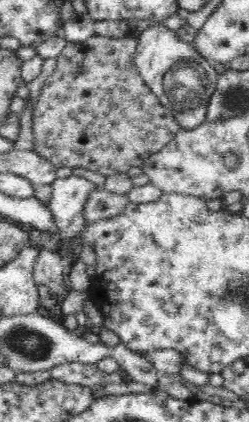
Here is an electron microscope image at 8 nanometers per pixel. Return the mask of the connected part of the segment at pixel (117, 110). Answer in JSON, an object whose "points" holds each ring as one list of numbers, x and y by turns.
{"points":[[97,34,91,36,85,42,67,42,60,55,57,57,57,66,53,70,53,75,47,77,38,96,35,108,33,110,33,137,35,137,35,152,39,153,43,158,50,160,57,168,77,168,83,167,87,170,93,170,97,174,110,177,113,174,127,173,129,168,139,166,142,168,145,160,149,156,153,156,163,146,173,140,173,137,181,130,181,126,175,120,173,113,160,103,160,100,152,93,152,90,145,84,141,78,138,68,135,64,135,54,137,48,137,39,135,38,111,38,101,37]]}

